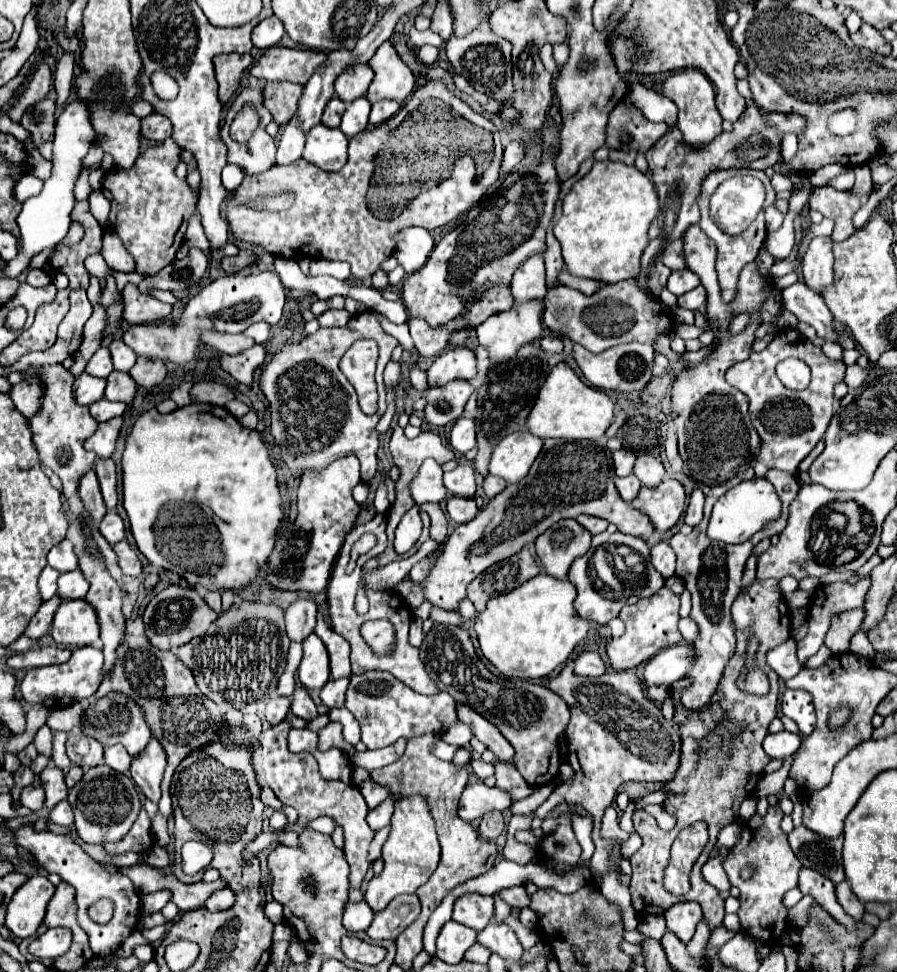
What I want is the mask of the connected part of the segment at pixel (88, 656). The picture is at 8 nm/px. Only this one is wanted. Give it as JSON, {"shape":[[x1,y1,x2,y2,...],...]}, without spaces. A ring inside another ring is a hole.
{"shape":[[90,646,76,648,66,664,28,670,22,680,22,688,20,688,22,696,28,704,46,704,46,706,66,706,76,700,84,700,84,698,92,696,102,682,102,678,100,678,102,662,104,660,102,660,100,650,90,648]]}

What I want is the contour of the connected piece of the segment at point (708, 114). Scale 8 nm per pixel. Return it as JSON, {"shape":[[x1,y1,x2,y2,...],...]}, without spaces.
{"shape":[[689,68,674,72,662,84,662,94,668,96,678,106,676,128,682,132,686,146,698,148,698,146,710,144,722,132,722,118,720,118,716,104,714,104,714,96,716,96,714,86,700,70]]}

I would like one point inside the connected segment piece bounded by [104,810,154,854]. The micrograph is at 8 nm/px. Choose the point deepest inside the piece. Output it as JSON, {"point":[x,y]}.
{"point":[139,838]}

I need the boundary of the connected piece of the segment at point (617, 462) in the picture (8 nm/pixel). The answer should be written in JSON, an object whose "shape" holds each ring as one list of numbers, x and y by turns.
{"shape":[[622,448,622,450,614,452,612,458,614,458,614,472,616,472,616,476,628,476,628,474,632,474,632,468,634,468,634,462,636,462,634,452]]}

